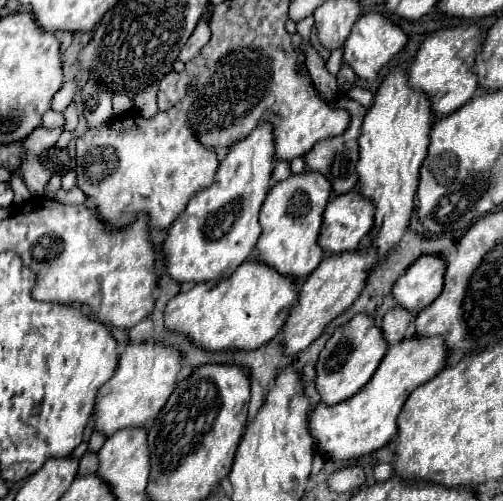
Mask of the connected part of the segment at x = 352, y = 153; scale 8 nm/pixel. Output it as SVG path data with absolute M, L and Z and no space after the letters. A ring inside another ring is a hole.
M339 96L335 100L329 100L329 106L347 110L349 116L351 116L351 122L349 122L349 126L347 126L347 130L343 134L339 134L335 138L321 140L319 144L315 144L315 148L311 148L311 152L305 154L305 170L323 172L323 176L327 176L327 180L331 182L331 188L333 188L335 194L347 194L357 186L357 172L355 172L355 166L357 166L357 160L359 160L357 136L359 136L359 130L361 130L363 116L367 114L367 108L361 106L359 102L347 98L347 96Z

